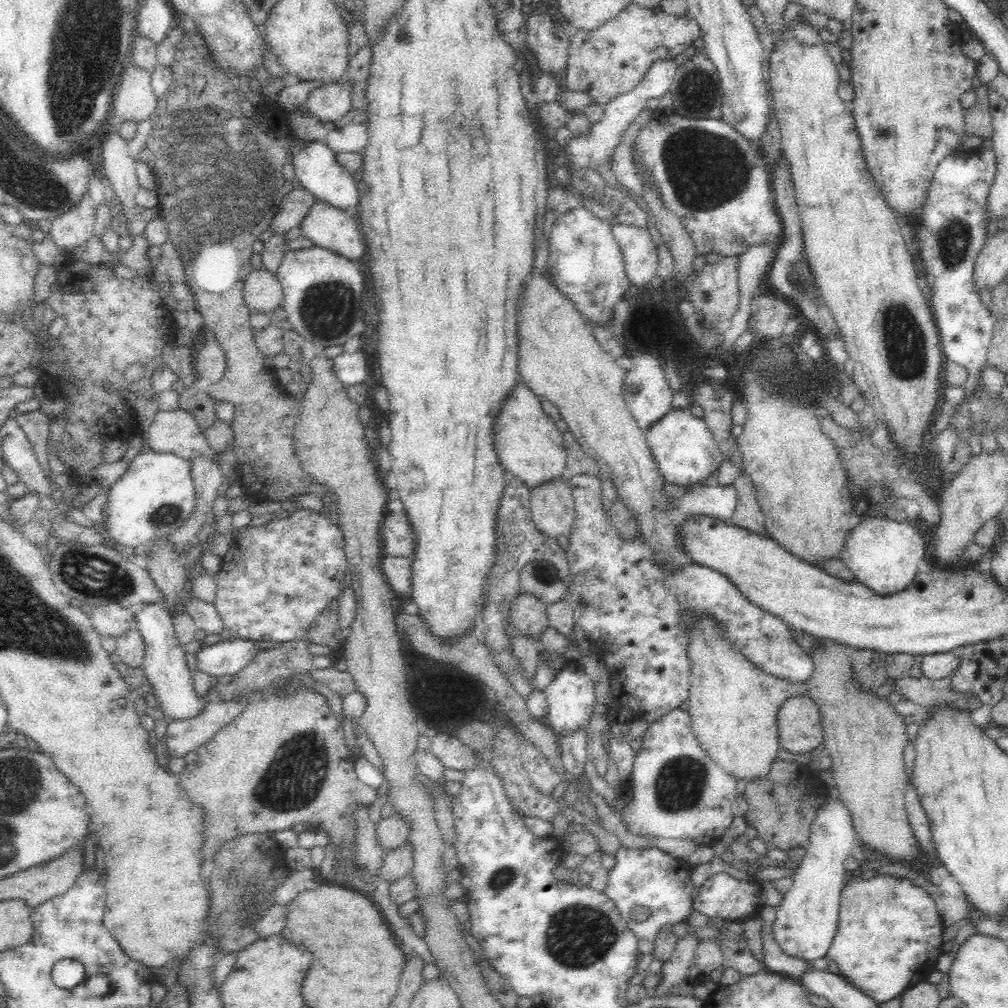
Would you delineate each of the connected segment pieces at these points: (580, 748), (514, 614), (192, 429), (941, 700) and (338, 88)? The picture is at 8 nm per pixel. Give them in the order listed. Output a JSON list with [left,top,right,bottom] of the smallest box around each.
[[557,724,588,776],[508,593,549,642],[146,409,219,466],[894,676,983,711],[305,78,352,124]]

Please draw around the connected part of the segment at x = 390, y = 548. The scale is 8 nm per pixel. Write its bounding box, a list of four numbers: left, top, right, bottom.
[379,512,415,557]

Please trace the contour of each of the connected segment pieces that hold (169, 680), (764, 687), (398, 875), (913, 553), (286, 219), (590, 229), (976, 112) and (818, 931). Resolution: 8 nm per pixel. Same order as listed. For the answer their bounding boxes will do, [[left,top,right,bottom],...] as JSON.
[[134,604,208,720],[686,615,808,782],[378,841,413,884],[842,517,929,596],[269,186,315,234],[547,206,631,326],[965,84,993,138],[773,796,858,963]]

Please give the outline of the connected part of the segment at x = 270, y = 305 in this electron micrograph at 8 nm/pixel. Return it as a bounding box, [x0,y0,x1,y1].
[244,269,283,313]

